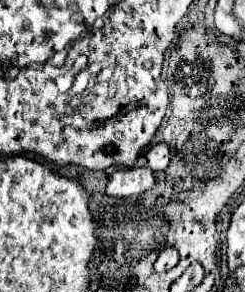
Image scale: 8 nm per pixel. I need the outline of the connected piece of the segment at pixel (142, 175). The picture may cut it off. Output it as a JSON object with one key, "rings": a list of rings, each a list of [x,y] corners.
{"rings":[[[120,168],[110,174],[106,192],[114,198],[140,196],[154,186],[154,174],[150,168]]]}

